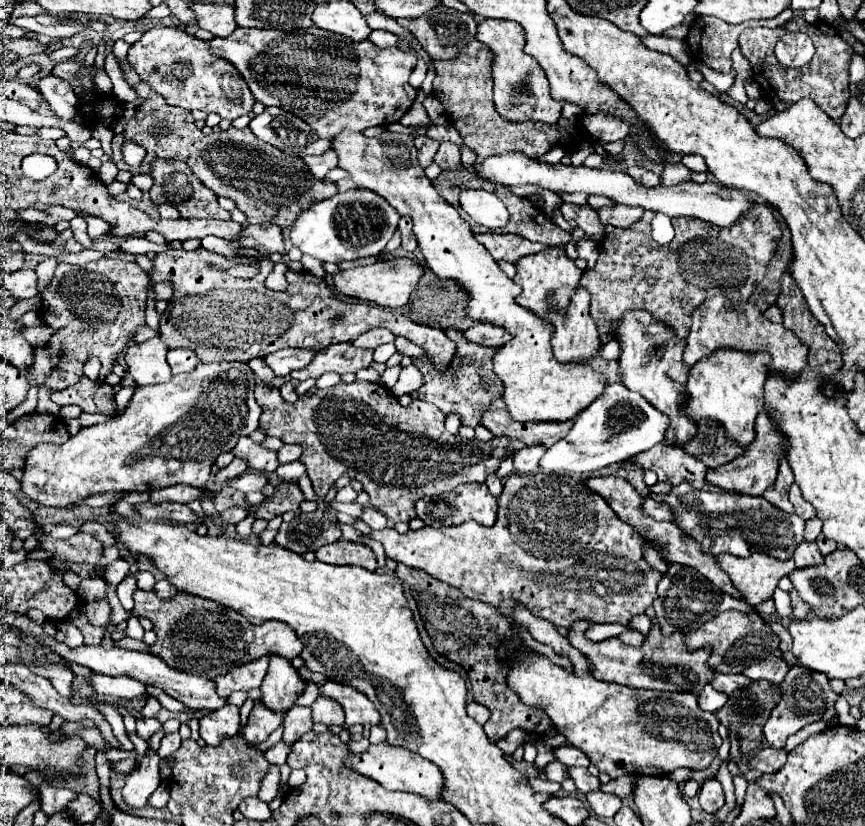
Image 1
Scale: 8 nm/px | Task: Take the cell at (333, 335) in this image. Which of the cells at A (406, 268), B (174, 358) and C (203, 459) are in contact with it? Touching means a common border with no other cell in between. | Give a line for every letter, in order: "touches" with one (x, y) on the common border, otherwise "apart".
A: touches (386, 308)
B: touches (187, 348)
C: touches (222, 361)

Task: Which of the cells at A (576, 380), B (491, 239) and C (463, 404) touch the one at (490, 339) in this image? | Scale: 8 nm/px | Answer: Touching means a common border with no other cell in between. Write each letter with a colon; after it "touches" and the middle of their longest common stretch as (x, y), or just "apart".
A: touches (500, 327)
B: apart
C: touches (474, 342)

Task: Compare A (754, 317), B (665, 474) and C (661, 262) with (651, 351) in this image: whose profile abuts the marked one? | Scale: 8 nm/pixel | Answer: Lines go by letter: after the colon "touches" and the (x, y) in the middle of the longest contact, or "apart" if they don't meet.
A: touches (682, 356)
B: touches (671, 445)
C: touches (653, 318)

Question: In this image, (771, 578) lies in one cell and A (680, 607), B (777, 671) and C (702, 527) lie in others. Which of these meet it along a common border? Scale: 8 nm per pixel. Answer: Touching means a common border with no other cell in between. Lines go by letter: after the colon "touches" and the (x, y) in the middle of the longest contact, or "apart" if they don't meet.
A: touches (746, 602)
B: apart
C: touches (754, 552)

